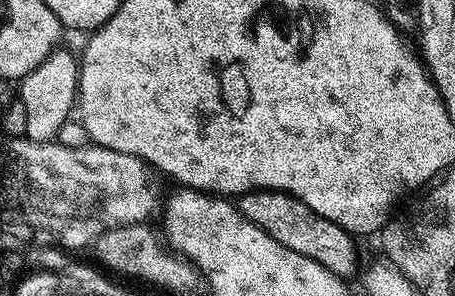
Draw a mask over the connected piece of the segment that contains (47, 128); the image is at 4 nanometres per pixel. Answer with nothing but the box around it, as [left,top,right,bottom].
[19,46,80,143]

